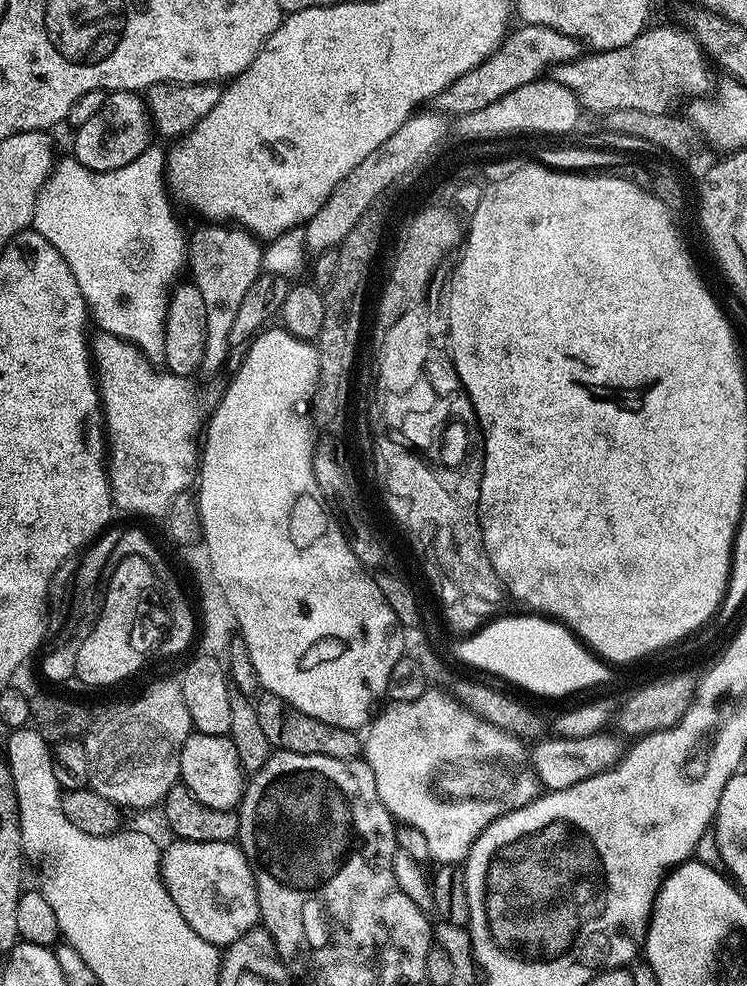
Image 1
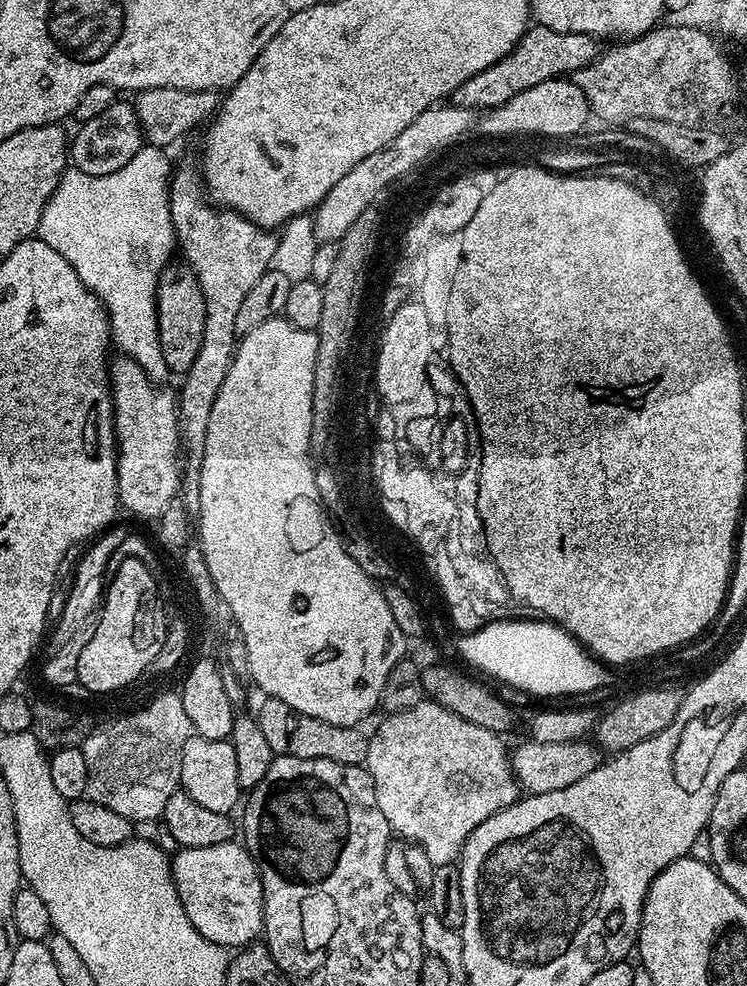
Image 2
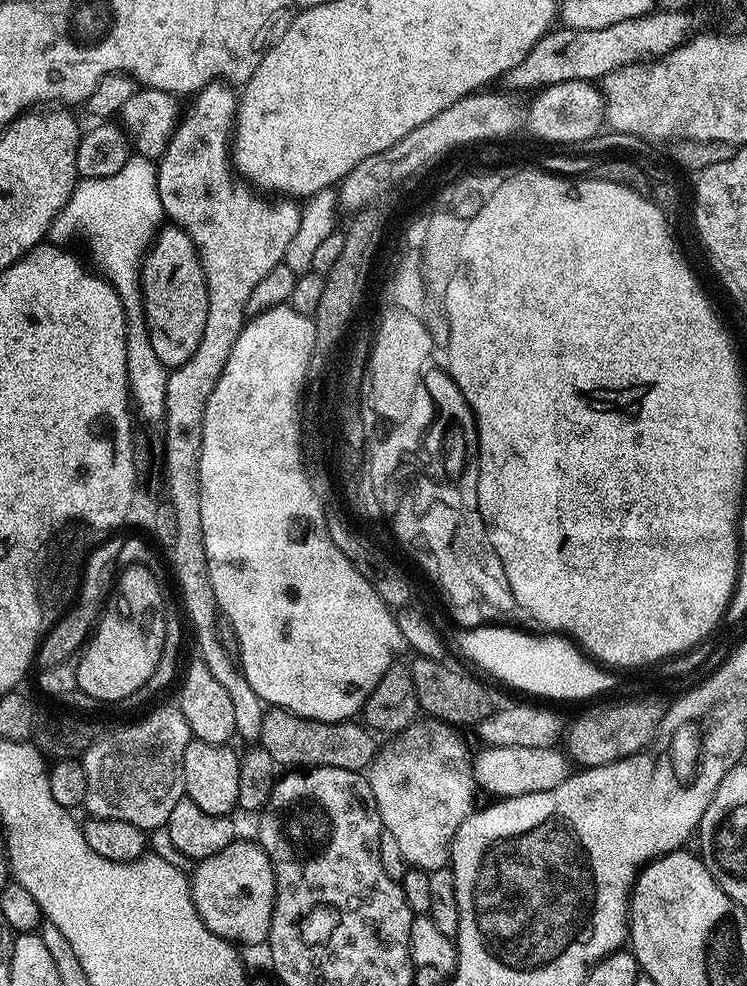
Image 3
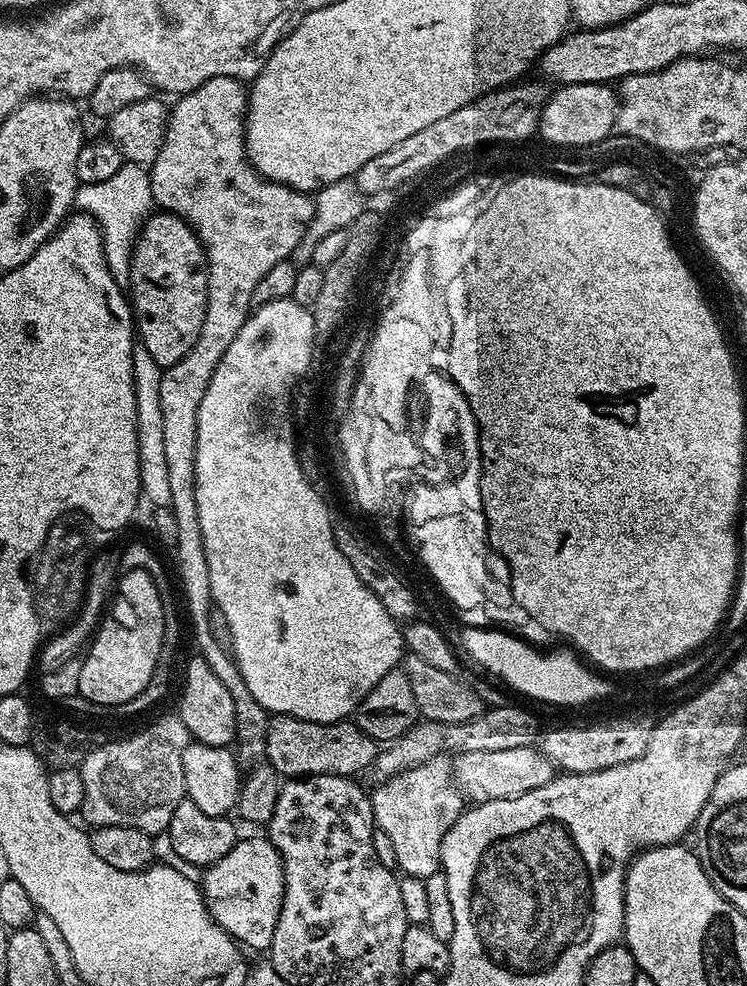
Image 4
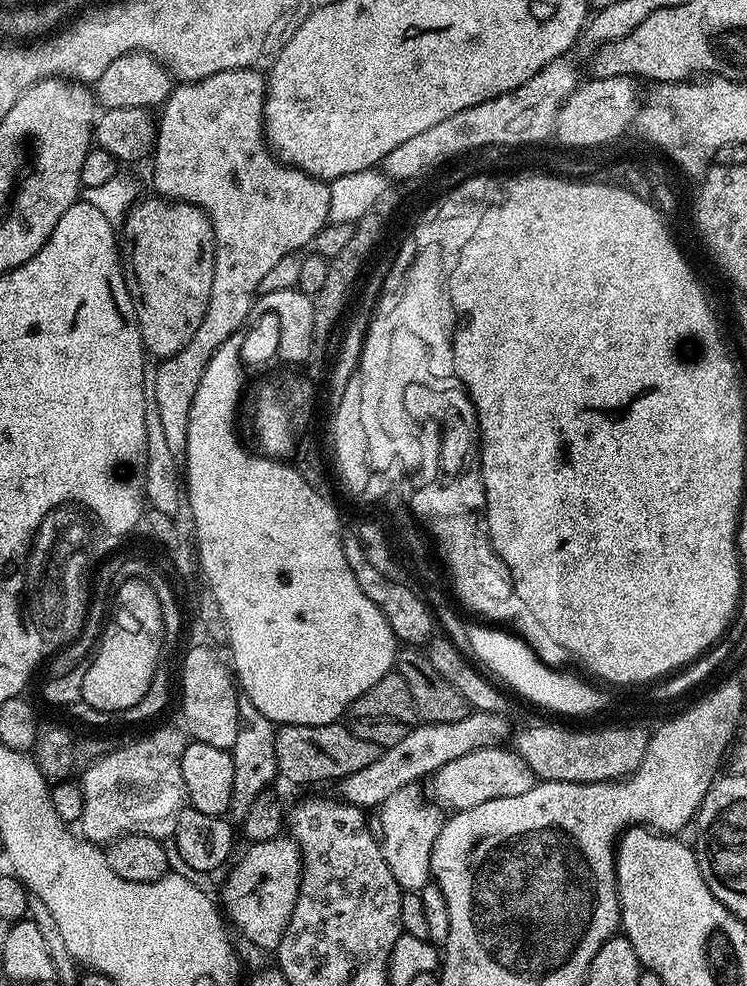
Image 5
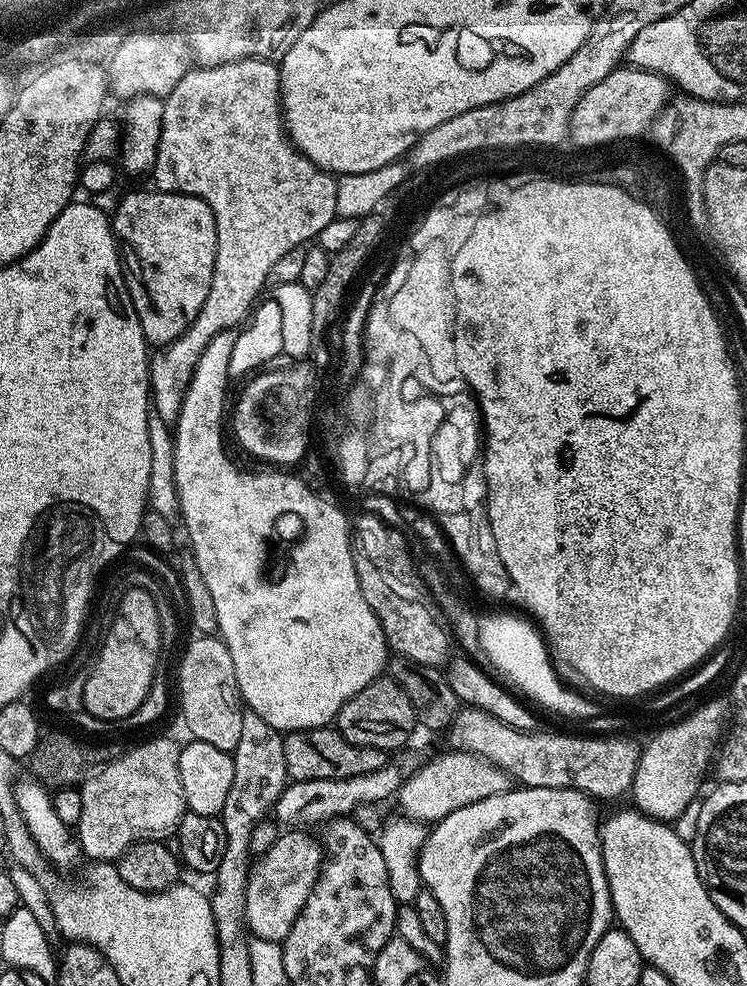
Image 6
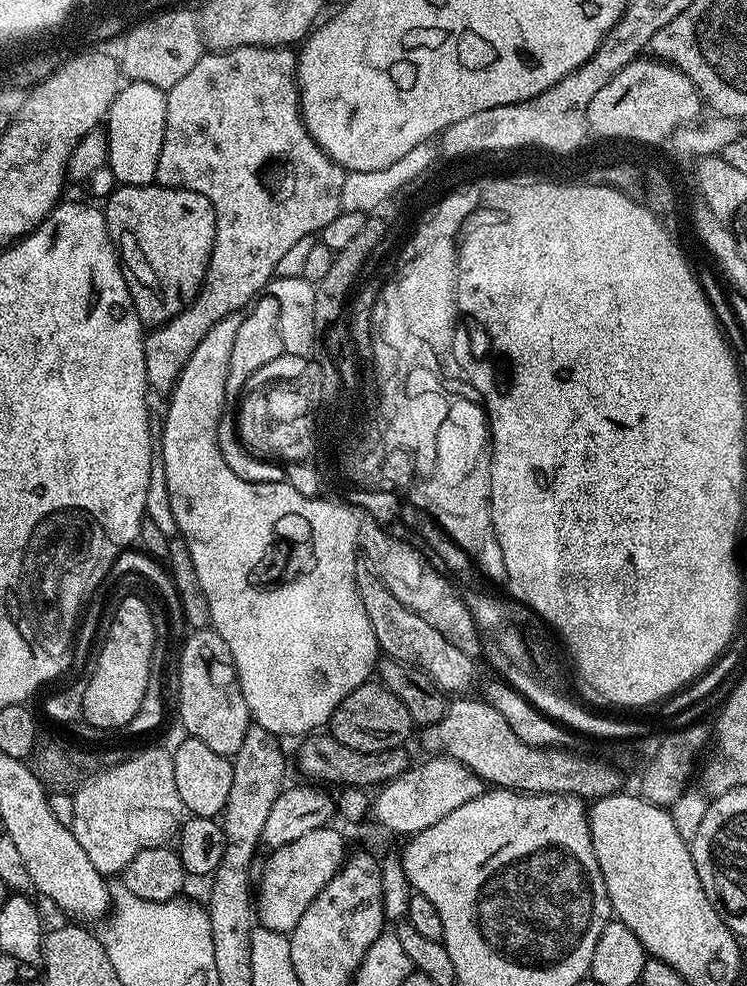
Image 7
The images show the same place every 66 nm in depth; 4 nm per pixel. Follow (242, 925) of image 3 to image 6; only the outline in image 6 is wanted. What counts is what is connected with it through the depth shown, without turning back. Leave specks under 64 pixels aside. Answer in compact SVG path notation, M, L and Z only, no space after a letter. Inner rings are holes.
M284 830L261 856L255 857L246 882L246 922L248 931L258 939L282 942L298 918L314 882L320 876L322 844L308 830Z

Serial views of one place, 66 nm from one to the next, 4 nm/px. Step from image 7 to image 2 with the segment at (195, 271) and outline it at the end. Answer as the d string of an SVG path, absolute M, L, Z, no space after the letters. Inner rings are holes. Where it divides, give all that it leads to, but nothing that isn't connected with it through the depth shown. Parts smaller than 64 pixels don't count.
M169 263L160 275L160 285L156 288L156 317L162 358L166 358L169 373L183 374L194 366L194 358L198 358L198 350L202 350L202 330L206 330L206 298L202 298L202 286L198 286L198 278L191 267L176 263Z

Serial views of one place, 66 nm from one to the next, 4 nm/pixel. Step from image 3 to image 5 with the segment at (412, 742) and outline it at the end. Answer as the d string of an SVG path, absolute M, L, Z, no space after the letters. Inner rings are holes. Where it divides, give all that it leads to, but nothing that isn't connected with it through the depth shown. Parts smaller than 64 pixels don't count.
M413 786L398 790L398 794L390 794L386 802L381 804L378 809L378 822L382 826L382 838L380 839L380 848L386 858L386 866L390 866L390 874L394 874L394 882L405 893L419 893L430 882L432 867L430 866L430 854L434 850L434 842L442 830L446 816L435 803L427 802L423 804L420 801L419 787Z

